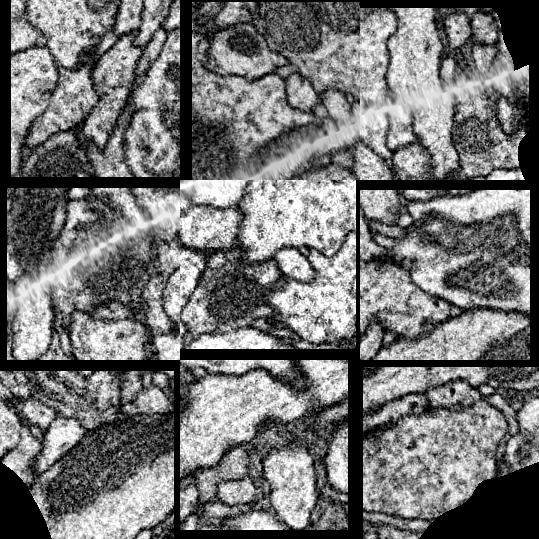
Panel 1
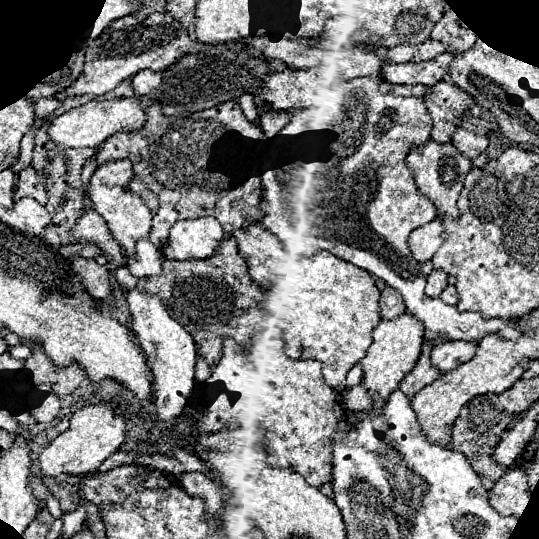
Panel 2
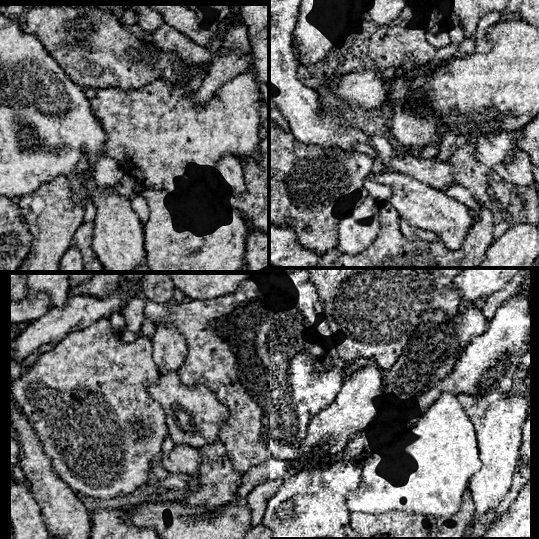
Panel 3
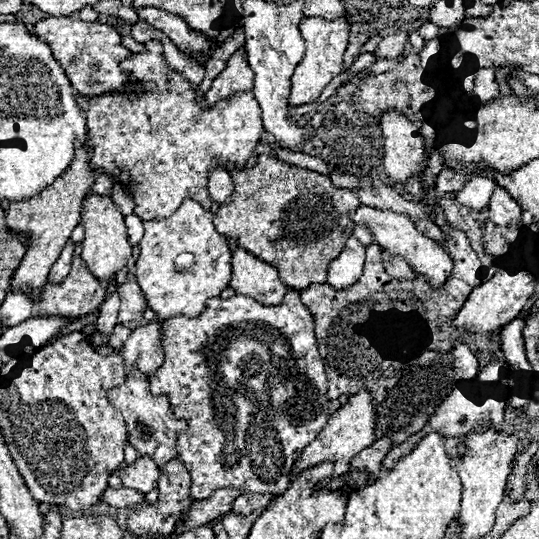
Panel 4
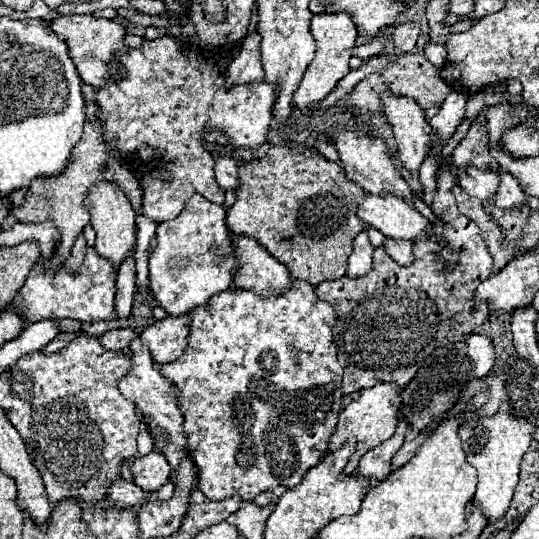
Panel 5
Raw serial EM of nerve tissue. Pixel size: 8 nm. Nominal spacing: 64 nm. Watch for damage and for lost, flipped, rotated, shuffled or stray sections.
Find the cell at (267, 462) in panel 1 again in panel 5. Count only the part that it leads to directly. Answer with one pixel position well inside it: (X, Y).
(336, 38)

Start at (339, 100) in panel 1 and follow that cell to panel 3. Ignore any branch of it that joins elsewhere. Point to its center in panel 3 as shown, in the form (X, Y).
(135, 315)

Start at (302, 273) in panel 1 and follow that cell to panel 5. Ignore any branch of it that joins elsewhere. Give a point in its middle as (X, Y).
(227, 171)

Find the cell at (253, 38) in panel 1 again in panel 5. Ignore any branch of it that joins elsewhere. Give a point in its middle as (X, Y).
(154, 398)

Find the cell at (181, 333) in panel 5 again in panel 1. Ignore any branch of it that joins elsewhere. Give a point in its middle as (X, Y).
(299, 94)

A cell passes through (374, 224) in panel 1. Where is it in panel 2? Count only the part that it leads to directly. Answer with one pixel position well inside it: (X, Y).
(357, 398)

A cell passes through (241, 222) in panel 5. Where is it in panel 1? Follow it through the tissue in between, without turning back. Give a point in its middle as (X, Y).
(228, 295)

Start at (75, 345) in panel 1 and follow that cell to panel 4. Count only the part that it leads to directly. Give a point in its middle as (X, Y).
(393, 232)

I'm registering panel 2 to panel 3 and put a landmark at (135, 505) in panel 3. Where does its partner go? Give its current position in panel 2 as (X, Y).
(536, 136)

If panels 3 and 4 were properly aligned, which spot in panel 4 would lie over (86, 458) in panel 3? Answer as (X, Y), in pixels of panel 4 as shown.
(49, 470)

